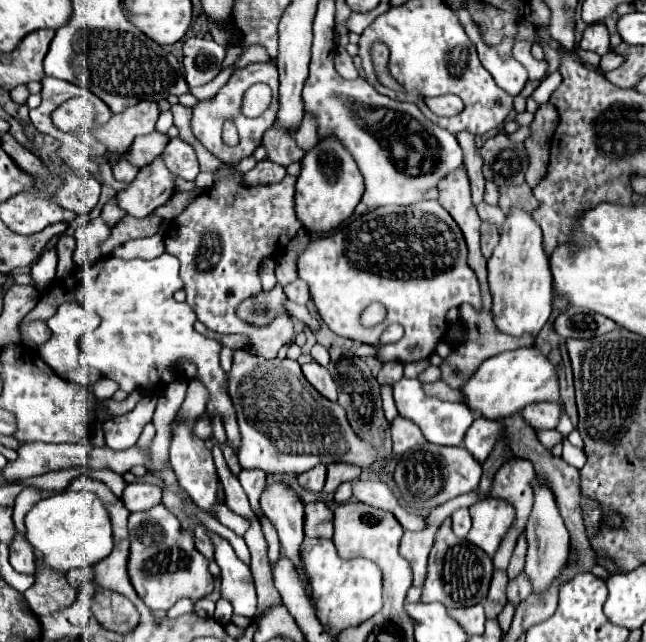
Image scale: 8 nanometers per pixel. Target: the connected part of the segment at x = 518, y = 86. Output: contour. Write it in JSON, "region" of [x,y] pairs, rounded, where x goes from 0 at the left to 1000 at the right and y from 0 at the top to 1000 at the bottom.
{"region":[[[709,14],[709,30],[712,36],[718,39],[721,51],[728,55],[731,67],[737,70],[740,76],[740,86],[743,86],[743,95],[746,101],[759,111],[759,117],[765,120],[768,132],[777,136],[786,148],[802,148],[814,126],[817,126],[817,114],[814,107],[789,86],[793,79],[793,58],[780,58],[777,67],[771,70],[755,70],[749,61],[746,61],[746,48],[743,42],[734,36],[731,23],[724,20],[724,14]]]}

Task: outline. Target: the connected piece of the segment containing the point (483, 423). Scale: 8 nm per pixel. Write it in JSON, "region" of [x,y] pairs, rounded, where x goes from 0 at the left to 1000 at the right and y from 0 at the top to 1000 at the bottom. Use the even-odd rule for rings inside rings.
{"region":[[[740,650],[740,653],[734,653],[734,659],[728,662],[728,668],[718,681],[718,696],[728,702],[728,709],[737,718],[749,721],[755,715],[755,709],[762,706],[768,687],[777,678],[780,678],[780,659]]]}

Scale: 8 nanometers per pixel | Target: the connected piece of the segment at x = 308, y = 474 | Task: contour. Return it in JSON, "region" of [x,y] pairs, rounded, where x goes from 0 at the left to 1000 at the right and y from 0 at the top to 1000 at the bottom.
{"region":[[[489,724],[489,727],[483,727],[480,734],[471,734],[471,737],[461,743],[464,759],[483,762],[483,765],[489,765],[489,768],[498,765],[502,749],[505,749],[505,724]]]}

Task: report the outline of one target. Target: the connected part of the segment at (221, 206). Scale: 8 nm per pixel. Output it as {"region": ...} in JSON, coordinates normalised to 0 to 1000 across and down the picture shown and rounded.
{"region":[[[365,266],[356,276],[334,279],[331,291],[322,301],[307,304],[303,313],[297,313],[297,319],[291,319],[291,326],[285,326],[285,332],[279,332],[263,347],[254,366],[257,391],[276,400],[279,407],[279,431],[285,438],[285,450],[291,460],[288,472],[297,478],[303,494],[322,512],[337,519],[381,519],[387,525],[384,537],[399,540],[399,556],[409,556],[409,559],[424,559],[430,544],[455,525],[452,494],[433,491],[421,503],[409,509],[396,509],[375,500],[365,491],[365,478],[372,475],[372,469],[393,463],[406,453],[402,431],[399,431],[402,410],[415,400],[430,400],[446,382],[446,375],[467,354],[455,329],[455,288],[458,288],[458,276],[452,273],[443,273],[433,285],[421,285],[421,288],[378,288],[378,269]]]}

